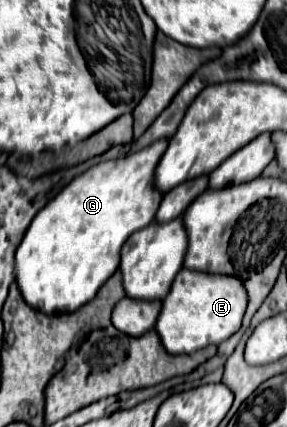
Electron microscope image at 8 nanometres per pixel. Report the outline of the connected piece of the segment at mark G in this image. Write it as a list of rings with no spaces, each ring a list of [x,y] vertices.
[[[158,139],[126,157],[114,161],[100,161],[82,175],[74,177],[54,199],[50,199],[32,219],[22,243],[16,249],[16,281],[22,297],[42,309],[42,313],[70,313],[88,303],[98,287],[118,269],[120,249],[124,241],[138,229],[150,225],[162,201],[162,193],[154,185],[154,169],[168,147],[168,139]]]

